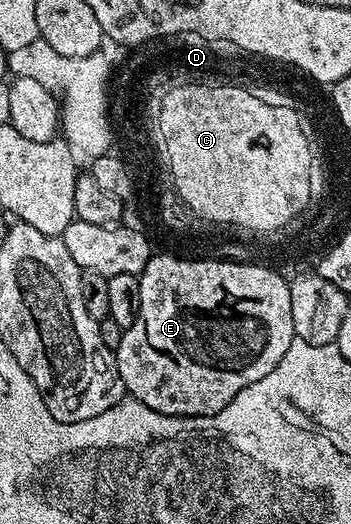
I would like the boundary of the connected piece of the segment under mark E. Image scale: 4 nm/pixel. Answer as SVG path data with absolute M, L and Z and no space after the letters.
M151 255L148 266L144 266L140 282L140 310L136 314L136 322L128 326L120 338L120 346L116 351L120 378L124 382L127 393L144 406L156 410L165 416L214 416L224 411L228 402L240 394L252 382L260 382L271 370L276 370L280 358L284 358L288 346L296 339L292 326L292 294L290 280L280 273L273 272L272 267L253 263L235 262L233 260L187 258L181 260L178 256Z

